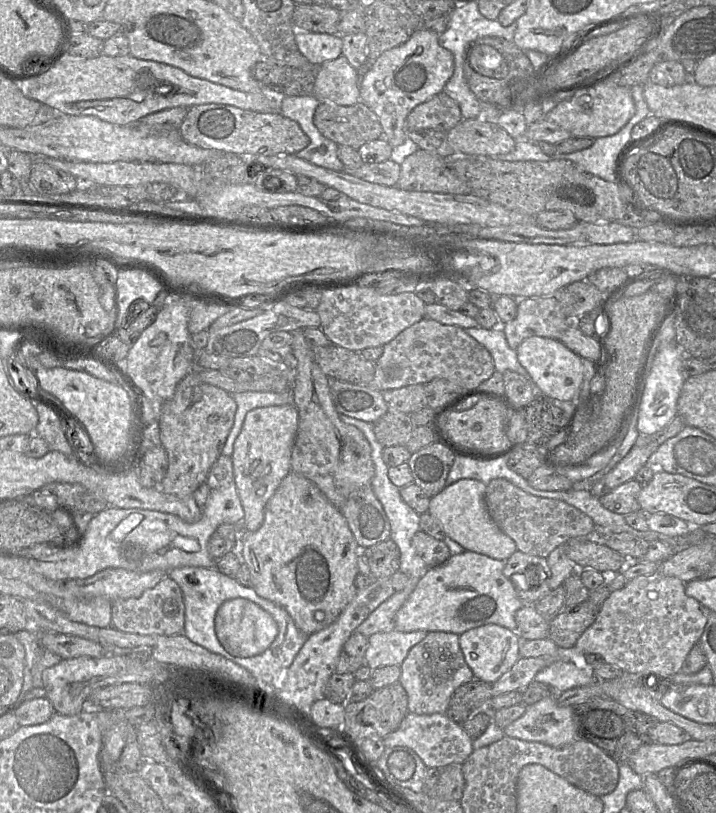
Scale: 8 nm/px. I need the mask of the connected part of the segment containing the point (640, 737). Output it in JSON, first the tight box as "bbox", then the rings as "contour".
{"bbox":[574,698,657,762],"contour":[[[594,698],[574,707],[574,721],[581,739],[598,746],[617,762],[626,762],[641,745],[649,743],[649,730],[657,720],[630,710],[610,698]]]}

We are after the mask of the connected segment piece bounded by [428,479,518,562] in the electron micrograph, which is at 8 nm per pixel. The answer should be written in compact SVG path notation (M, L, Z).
M460 479L446 486L430 499L428 512L440 523L444 532L465 550L506 561L517 549L514 541L502 532L485 506L486 485L476 479Z

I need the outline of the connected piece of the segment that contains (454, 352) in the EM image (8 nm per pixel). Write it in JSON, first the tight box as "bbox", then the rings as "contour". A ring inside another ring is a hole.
{"bbox":[363,317,496,395],"contour":[[[426,317],[403,330],[382,348],[382,355],[375,362],[371,385],[363,385],[381,392],[445,379],[465,388],[462,395],[477,393],[480,390],[478,386],[496,371],[489,351],[463,328],[441,324]]]}

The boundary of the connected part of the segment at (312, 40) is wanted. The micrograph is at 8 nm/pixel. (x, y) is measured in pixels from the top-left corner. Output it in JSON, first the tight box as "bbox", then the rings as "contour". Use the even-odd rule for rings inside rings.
{"bbox":[295,31,343,66],"contour":[[[296,31],[295,42],[301,54],[314,66],[343,55],[341,35]]]}

